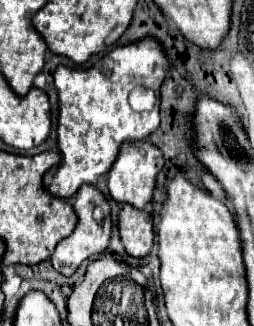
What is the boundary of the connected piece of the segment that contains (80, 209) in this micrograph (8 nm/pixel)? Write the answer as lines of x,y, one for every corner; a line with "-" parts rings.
82,185
72,199
72,207
74,207
74,213
78,217
76,229
72,231
72,235
68,235
66,239
62,239
58,243
58,247
54,249
54,253
50,257
52,267
66,277
70,277
80,267
80,263
86,261
88,257
102,253
108,247
108,241
112,235
112,219
110,219
108,201
94,185

